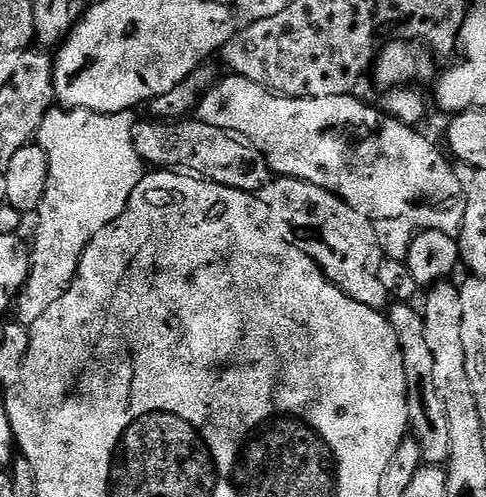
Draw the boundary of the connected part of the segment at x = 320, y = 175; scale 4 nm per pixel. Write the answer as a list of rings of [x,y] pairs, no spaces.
[[[229,74],[226,77],[226,80],[225,77],[218,79],[201,97],[195,109],[196,119],[255,145],[269,163],[270,173],[306,180],[323,190],[334,192],[339,199],[347,202],[347,206],[359,210],[359,214],[374,222],[404,217],[410,210],[426,202],[441,206],[456,201],[453,199],[462,195],[463,180],[461,184],[456,170],[449,165],[450,157],[444,151],[441,153],[423,133],[417,132],[421,130],[399,122],[380,107],[372,108],[357,96],[296,100],[269,92],[242,76]]]

